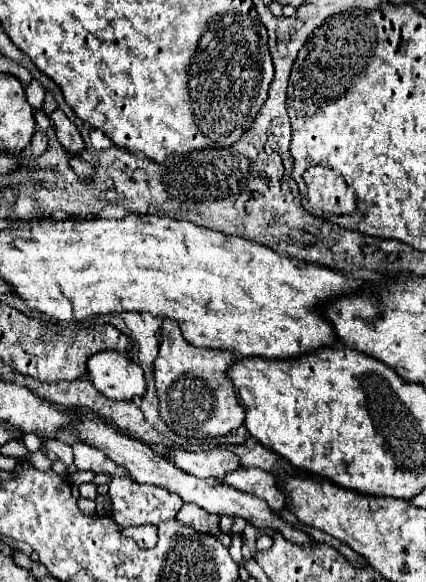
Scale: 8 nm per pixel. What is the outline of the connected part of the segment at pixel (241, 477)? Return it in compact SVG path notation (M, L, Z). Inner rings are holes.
M240 468L232 474L228 474L228 478L224 482L228 486L234 486L236 490L262 498L274 512L280 512L286 504L286 496L278 488L276 476L270 472L264 472L258 468Z

